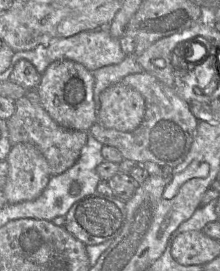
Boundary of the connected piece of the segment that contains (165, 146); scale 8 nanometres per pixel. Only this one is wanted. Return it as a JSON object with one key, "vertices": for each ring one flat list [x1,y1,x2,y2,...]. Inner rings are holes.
{"vertices":[[143,71,127,75,121,81,137,90,145,100,145,116,142,123,131,132,122,132,102,126,98,121,89,132,103,145,118,149,124,159,143,164,153,162,164,170,171,170,179,165,189,153,198,120,192,114,189,104,150,73]]}

